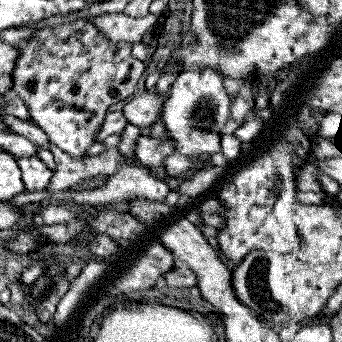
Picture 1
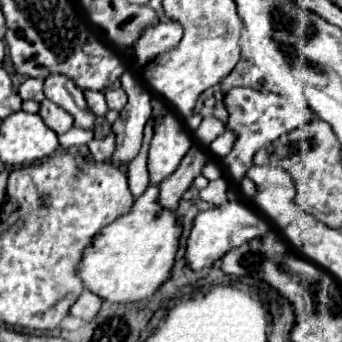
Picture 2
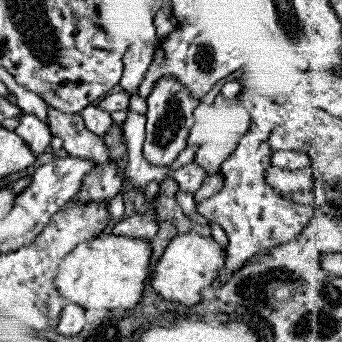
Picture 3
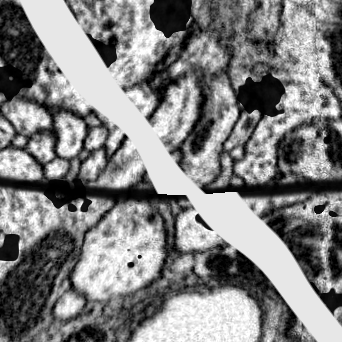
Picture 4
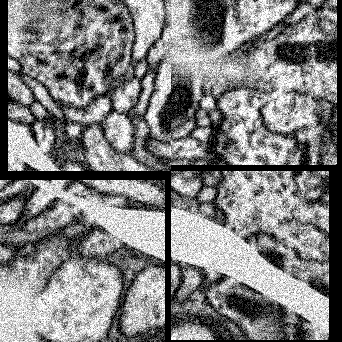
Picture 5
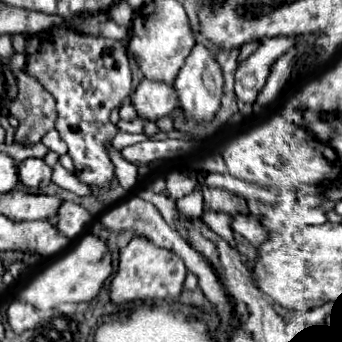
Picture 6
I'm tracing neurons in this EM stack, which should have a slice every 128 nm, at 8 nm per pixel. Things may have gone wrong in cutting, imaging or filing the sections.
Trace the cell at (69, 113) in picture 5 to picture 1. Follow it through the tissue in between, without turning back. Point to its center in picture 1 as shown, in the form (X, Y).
(114, 125)

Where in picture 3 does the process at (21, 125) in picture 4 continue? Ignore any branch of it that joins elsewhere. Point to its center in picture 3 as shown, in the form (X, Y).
(78, 142)

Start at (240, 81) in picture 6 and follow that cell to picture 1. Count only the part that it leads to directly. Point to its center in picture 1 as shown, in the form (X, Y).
(248, 132)

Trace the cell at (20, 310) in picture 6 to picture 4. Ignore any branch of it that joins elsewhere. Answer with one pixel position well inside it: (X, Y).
(69, 305)

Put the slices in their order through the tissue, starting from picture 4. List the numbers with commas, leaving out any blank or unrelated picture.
4, 2, 3, 5, 1, 6

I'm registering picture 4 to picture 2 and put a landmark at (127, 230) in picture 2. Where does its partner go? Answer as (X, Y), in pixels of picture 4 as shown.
(105, 229)

